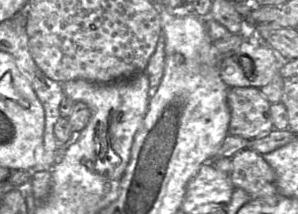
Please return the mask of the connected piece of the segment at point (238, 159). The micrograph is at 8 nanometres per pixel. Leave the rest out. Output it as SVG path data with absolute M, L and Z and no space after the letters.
M252 149L240 150L231 157L231 181L235 188L246 191L251 198L279 194L275 184L275 172L263 155Z

